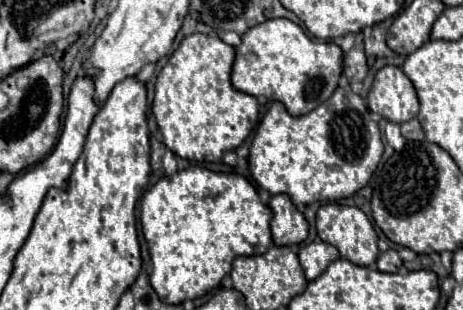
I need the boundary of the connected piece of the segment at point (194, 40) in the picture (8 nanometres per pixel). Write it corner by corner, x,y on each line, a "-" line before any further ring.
190,34
160,70
152,112
164,134
164,144
180,158
192,162
218,162
224,152
236,150
256,126
258,100
234,90
230,82
232,62
234,48
218,36

